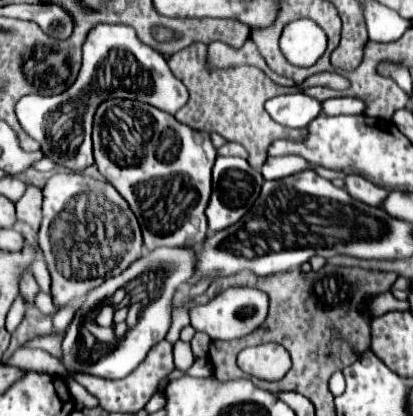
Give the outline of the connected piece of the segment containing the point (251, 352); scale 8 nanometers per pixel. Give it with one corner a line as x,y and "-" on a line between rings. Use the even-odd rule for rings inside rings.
269,342
241,350
237,364
243,372
261,380
281,380
291,368
291,358
281,344

